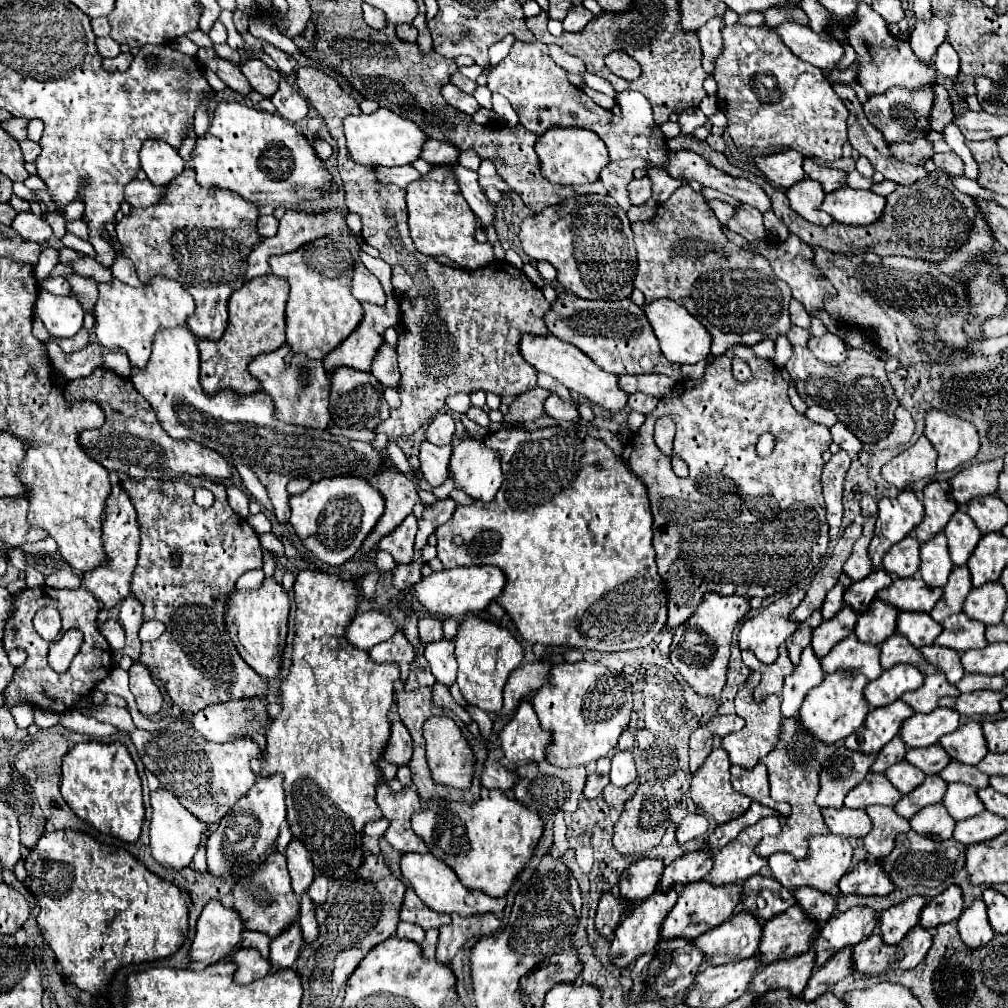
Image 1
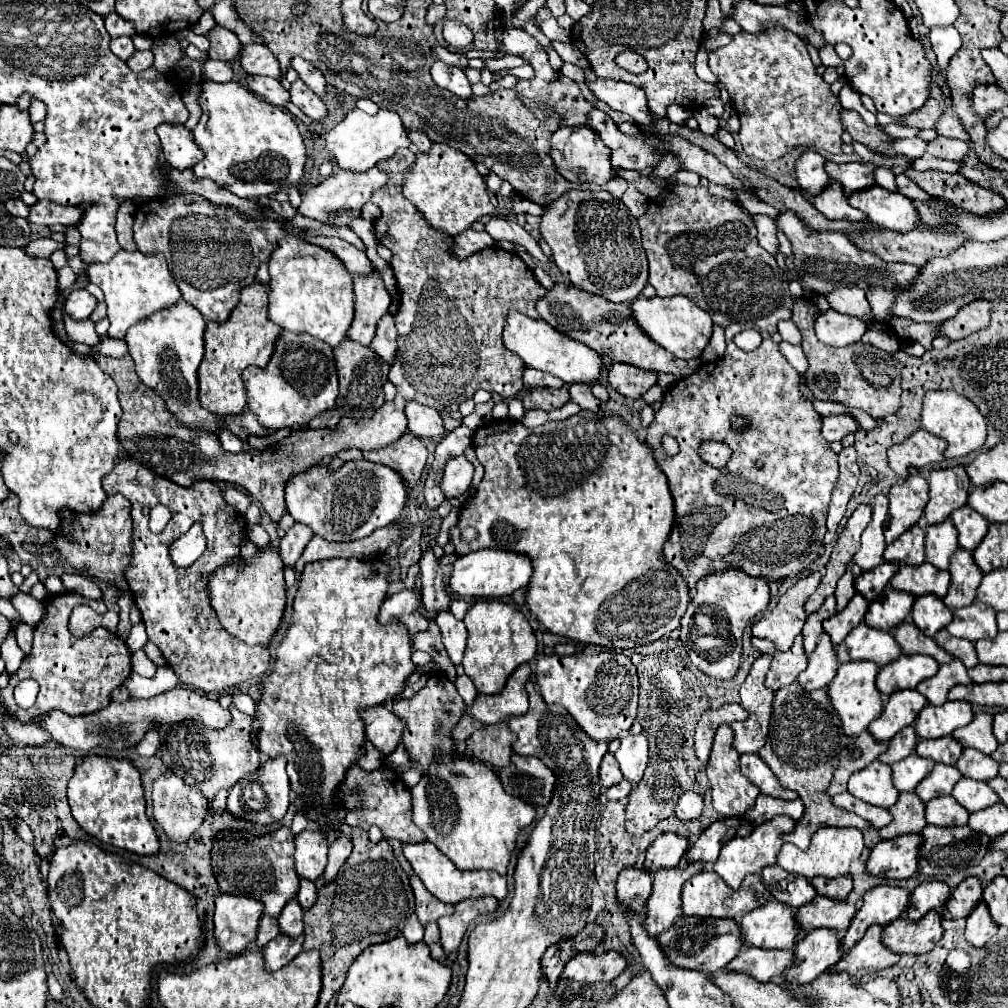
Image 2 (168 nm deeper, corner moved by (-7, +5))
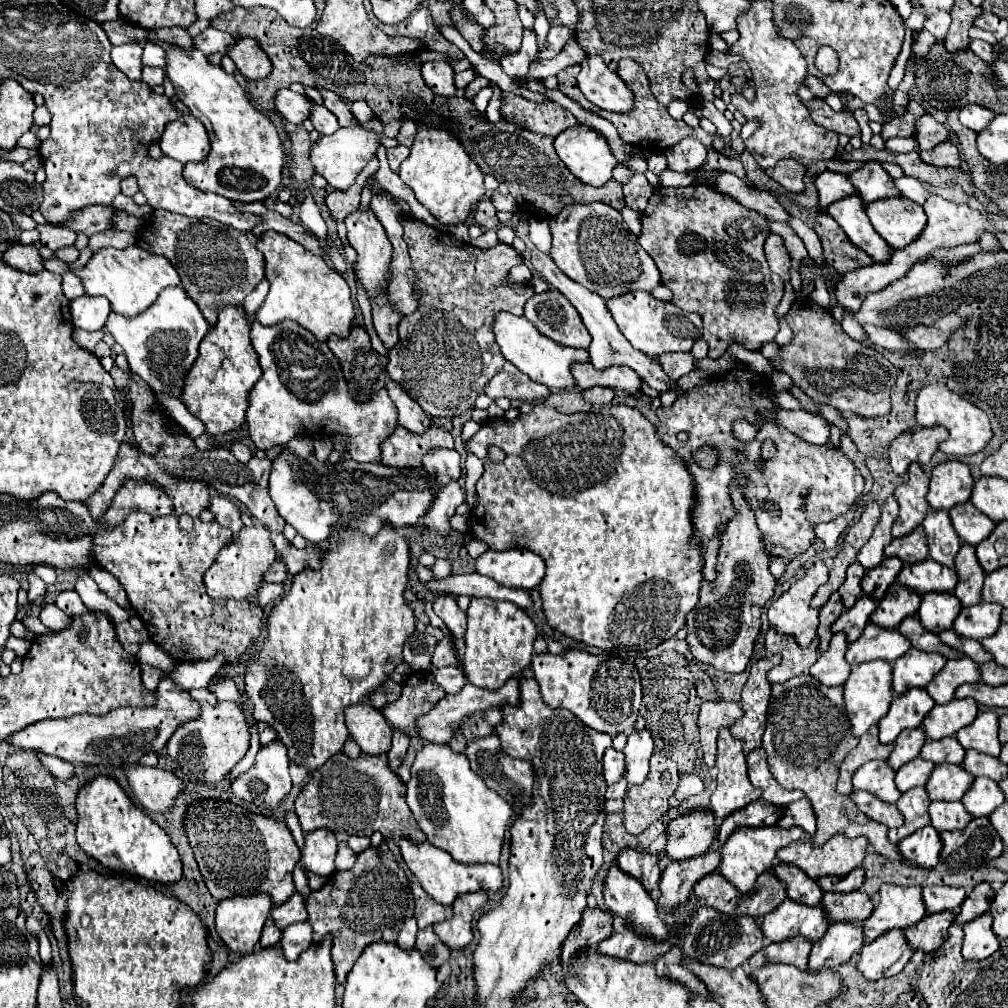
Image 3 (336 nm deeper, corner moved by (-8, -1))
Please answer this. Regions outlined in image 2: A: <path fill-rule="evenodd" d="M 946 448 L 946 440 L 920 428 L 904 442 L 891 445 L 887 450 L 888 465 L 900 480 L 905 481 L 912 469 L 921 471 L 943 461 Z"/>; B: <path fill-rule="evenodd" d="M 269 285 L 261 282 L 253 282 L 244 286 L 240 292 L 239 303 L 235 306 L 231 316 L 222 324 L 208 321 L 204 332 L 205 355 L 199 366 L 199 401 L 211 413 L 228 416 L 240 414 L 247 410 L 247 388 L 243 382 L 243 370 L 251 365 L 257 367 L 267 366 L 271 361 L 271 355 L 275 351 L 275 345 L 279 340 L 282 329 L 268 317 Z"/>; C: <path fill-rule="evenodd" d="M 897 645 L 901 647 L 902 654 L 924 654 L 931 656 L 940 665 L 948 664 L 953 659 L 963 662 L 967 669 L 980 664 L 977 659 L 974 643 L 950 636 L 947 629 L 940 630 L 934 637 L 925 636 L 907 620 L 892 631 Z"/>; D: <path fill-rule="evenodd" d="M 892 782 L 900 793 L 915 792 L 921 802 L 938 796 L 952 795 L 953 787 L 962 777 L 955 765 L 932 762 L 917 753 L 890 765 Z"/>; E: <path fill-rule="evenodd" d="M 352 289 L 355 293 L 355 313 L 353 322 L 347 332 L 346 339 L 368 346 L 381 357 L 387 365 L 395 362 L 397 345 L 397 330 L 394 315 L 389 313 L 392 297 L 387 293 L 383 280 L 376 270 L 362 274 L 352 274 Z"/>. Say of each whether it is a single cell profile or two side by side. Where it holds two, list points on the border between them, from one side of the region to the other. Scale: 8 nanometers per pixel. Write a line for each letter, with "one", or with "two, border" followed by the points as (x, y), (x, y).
A: one
B: one
C: two, border (934, 637), (934, 641), (953, 658)
D: two, border (936, 763), (914, 788), (914, 791)
E: two, border (388, 313), (376, 323), (375, 333), (370, 346)

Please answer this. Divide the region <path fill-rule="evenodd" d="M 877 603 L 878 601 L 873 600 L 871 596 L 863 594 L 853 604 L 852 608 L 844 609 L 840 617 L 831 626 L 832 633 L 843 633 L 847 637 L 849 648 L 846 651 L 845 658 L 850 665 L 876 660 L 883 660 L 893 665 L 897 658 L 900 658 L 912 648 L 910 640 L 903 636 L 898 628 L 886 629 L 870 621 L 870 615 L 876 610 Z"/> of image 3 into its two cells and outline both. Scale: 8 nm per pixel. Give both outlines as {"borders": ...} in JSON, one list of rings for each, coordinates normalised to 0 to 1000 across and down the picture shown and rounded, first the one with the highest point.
{"borders":[[[[854,590],[845,603],[837,604],[833,612],[825,619],[825,628],[836,628],[842,638],[848,637],[862,619],[863,610],[869,605],[870,598],[871,596],[866,595],[864,591]]],[[[862,616],[855,631],[842,638],[838,653],[843,660],[869,655],[886,660],[889,654],[899,649],[903,643],[903,635],[896,631],[891,623],[879,624]]]]}

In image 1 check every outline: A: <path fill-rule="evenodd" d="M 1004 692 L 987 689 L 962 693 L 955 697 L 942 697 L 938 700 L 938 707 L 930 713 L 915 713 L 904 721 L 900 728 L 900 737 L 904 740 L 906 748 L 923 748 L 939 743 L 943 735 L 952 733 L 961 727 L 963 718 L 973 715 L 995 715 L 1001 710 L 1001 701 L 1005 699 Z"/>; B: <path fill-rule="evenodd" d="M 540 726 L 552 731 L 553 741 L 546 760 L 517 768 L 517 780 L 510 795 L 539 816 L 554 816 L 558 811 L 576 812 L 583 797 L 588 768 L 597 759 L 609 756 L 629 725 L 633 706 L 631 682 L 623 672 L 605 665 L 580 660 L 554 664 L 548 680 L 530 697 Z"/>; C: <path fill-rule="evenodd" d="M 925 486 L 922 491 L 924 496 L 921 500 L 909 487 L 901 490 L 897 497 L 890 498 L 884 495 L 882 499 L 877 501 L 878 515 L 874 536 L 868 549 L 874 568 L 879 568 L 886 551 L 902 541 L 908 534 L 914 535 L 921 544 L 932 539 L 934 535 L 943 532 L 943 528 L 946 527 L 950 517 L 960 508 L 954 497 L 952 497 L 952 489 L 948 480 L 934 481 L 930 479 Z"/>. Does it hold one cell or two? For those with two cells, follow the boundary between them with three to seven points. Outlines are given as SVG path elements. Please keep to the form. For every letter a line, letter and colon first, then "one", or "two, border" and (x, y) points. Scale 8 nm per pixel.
A: two, border (938, 706), (953, 708), (962, 718)
B: two, border (545, 761), (560, 767), (578, 764), (588, 767)
C: two, border (921, 500), (923, 517), (912, 529), (912, 533)

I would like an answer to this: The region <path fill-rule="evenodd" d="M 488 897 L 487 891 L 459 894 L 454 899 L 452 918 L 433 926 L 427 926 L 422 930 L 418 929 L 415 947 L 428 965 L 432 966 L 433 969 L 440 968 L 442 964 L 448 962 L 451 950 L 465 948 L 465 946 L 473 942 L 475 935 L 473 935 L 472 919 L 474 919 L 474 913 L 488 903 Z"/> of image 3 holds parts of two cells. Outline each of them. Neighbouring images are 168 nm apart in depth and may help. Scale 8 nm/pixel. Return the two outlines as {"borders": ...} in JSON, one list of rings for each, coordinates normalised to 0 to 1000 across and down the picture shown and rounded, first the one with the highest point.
{"borders":[[[[483,884],[455,887],[450,892],[448,911],[430,918],[430,925],[447,942],[461,940],[471,931],[468,918],[470,906],[484,896],[484,890]]],[[[430,919],[415,922],[412,939],[430,961],[437,960],[446,950],[447,941],[430,925]]]]}

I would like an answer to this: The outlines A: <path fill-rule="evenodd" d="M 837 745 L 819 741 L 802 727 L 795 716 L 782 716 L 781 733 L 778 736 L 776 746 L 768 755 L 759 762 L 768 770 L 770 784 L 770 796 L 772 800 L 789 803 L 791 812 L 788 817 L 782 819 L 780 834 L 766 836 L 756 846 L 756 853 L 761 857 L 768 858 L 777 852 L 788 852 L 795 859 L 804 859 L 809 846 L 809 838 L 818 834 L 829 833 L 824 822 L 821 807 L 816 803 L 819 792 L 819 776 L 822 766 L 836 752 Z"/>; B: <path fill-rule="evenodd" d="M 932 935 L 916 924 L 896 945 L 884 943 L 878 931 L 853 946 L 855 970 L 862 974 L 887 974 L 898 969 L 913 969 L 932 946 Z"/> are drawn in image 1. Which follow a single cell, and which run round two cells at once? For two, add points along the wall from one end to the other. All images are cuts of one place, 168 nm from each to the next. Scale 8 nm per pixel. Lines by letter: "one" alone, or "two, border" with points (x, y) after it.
A: one
B: one

